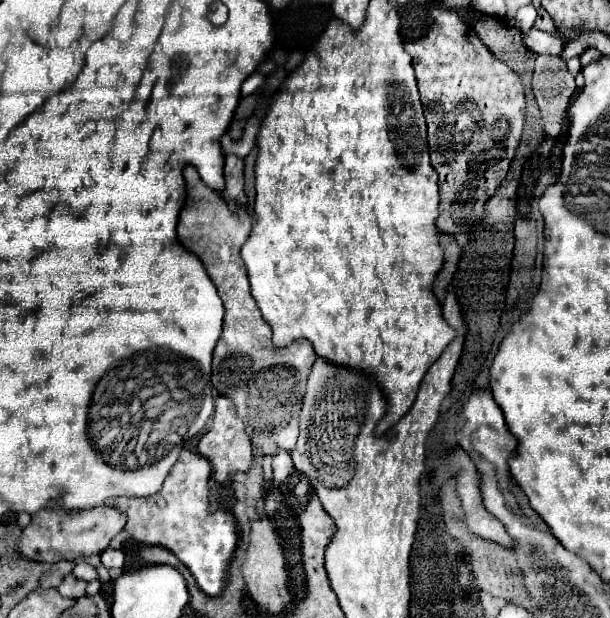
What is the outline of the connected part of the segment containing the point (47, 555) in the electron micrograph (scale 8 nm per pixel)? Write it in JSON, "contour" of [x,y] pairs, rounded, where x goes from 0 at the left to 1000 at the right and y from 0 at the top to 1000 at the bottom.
{"contour":[[[164,817],[154,824],[174,824],[174,827],[108,830],[98,824],[72,824],[56,830],[49,850],[36,862],[30,892],[46,905],[72,911],[95,911],[102,905],[121,908],[141,898],[164,898],[180,882],[184,869],[193,866],[207,850],[207,833],[200,827],[184,827],[187,820],[177,817]]]}

